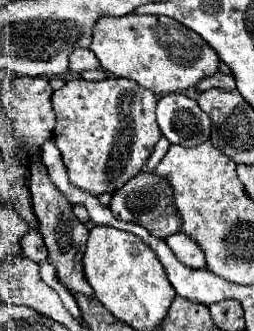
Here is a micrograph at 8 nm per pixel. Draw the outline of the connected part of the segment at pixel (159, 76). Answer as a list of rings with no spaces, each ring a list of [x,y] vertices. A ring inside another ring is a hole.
[[[103,16],[95,24],[89,48],[99,58],[103,70],[119,78],[135,80],[139,86],[155,90],[157,94],[171,94],[195,88],[195,82],[199,78],[215,74],[219,66],[217,54],[199,34],[187,30],[183,24],[167,16]]]

